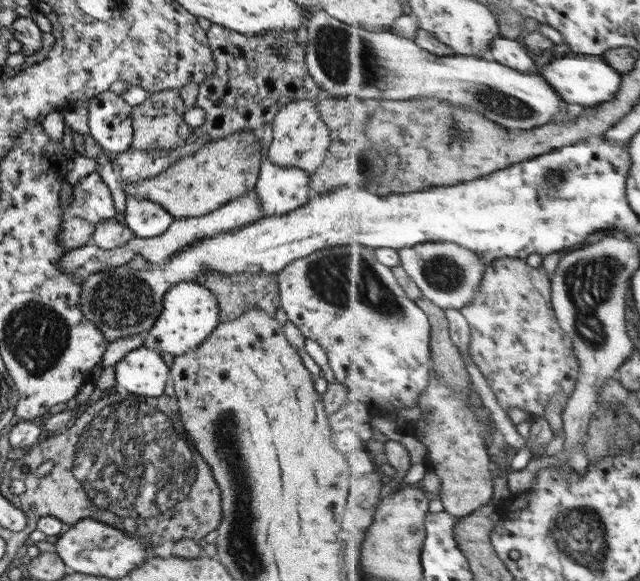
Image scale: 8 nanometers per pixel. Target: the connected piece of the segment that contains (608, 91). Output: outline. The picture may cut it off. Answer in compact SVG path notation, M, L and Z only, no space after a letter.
M564 55L543 67L536 67L561 93L570 105L597 106L616 99L624 85L624 75L607 58L596 55Z

